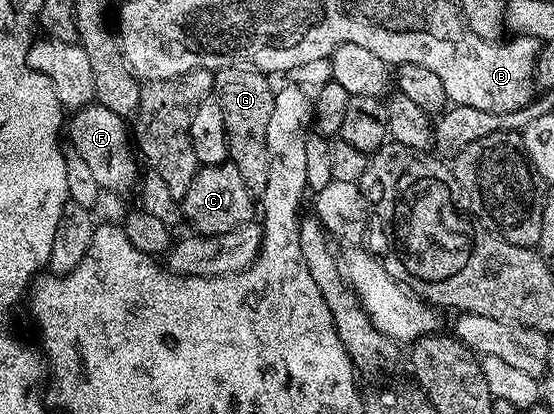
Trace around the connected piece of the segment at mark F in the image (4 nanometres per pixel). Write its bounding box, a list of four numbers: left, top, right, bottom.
[66,101,138,192]

